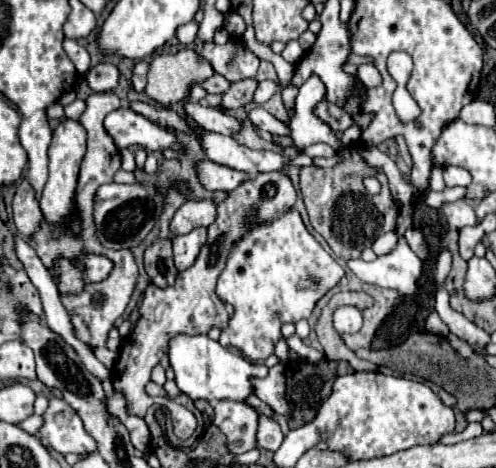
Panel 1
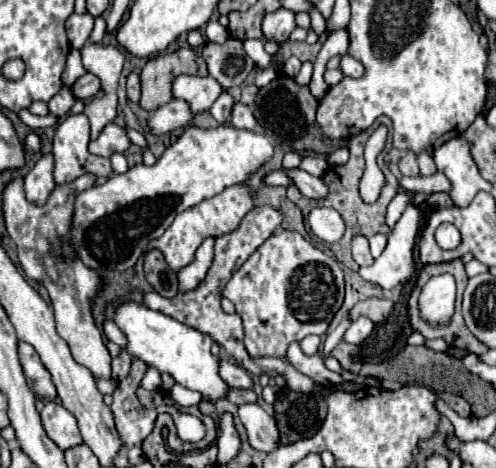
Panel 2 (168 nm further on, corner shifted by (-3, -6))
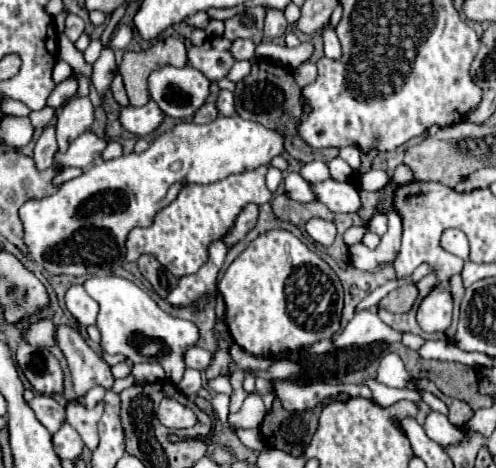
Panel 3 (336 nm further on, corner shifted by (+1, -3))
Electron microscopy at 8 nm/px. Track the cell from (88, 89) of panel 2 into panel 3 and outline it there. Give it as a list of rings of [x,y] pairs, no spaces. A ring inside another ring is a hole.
[[[72,77],[66,79],[66,81],[62,81],[62,83],[58,83],[58,85],[54,87],[54,91],[50,93],[46,105],[48,105],[48,107],[54,107],[54,109],[60,109],[68,99],[72,99],[72,97],[76,95],[76,89],[78,89],[78,83],[76,83],[76,79],[72,79]]]

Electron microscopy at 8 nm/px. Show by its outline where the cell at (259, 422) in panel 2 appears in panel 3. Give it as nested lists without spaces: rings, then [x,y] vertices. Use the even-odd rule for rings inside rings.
[[[218,375],[218,377],[210,379],[208,385],[210,385],[210,389],[216,391],[216,393],[226,393],[226,395],[232,393],[232,387],[230,387],[230,381],[228,381],[226,375]]]

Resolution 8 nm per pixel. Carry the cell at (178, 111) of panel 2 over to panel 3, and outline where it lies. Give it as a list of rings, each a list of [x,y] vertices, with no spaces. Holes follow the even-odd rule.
[[[148,101],[142,107],[122,107],[118,113],[120,125],[138,137],[144,137],[144,135],[156,131],[156,127],[160,125],[162,119],[164,119],[164,115],[154,101]]]

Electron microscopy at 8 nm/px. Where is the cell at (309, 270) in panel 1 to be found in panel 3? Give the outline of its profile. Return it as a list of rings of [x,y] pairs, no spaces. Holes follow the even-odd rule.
[[[274,229],[254,239],[224,271],[218,291],[226,303],[224,321],[234,343],[256,357],[274,357],[282,351],[300,351],[316,341],[332,339],[340,329],[344,293],[338,275],[300,239],[284,229]]]

